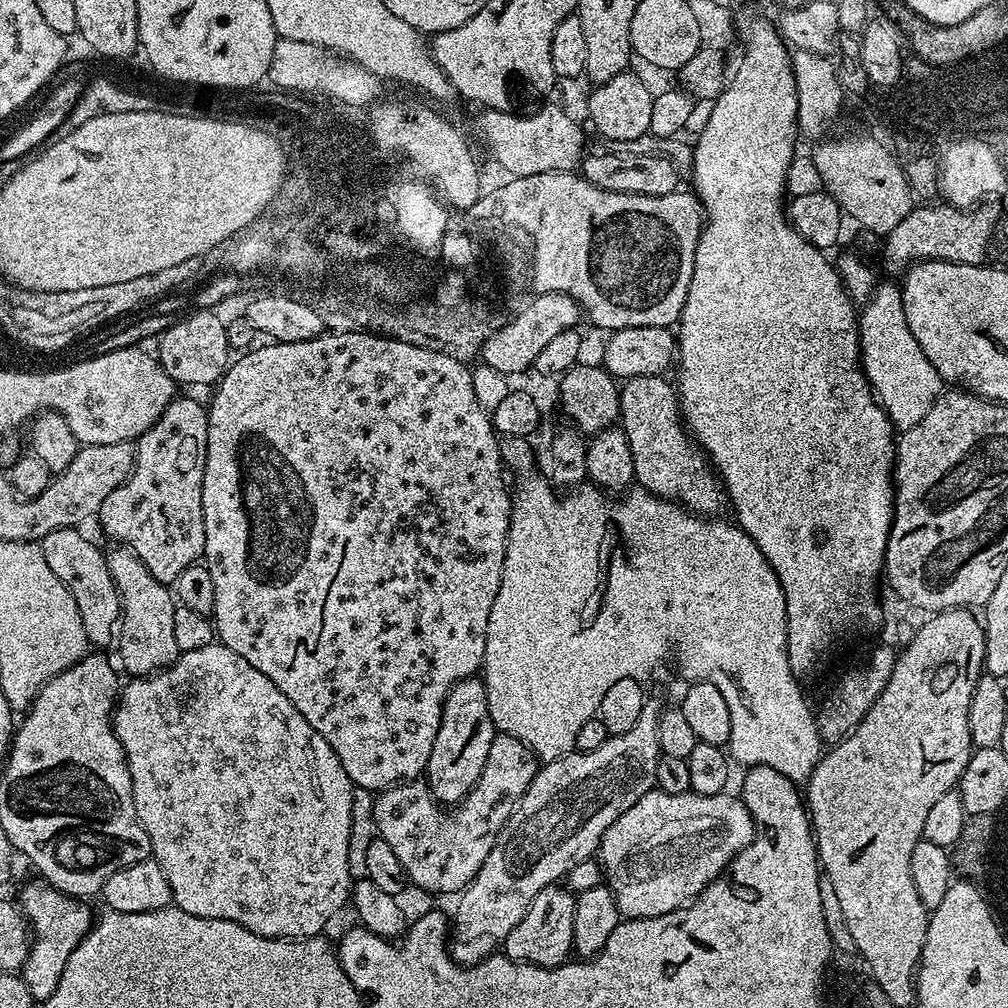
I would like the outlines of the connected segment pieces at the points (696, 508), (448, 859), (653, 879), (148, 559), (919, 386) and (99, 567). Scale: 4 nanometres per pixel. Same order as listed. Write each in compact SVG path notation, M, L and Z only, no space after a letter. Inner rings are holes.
M635 376L623 381L620 390L619 427L624 429L630 442L630 454L634 462L635 483L645 492L653 492L661 500L674 500L677 504L695 512L697 516L716 518L726 508L723 483L716 475L704 449L695 443L684 426L680 415L680 398L671 379L664 376Z
M497 734L490 746L490 754L486 758L486 766L478 778L476 785L470 790L465 800L460 801L451 810L445 810L440 801L432 797L427 783L419 779L409 780L385 788L375 797L372 809L374 823L379 839L385 840L394 850L398 862L402 862L402 870L409 881L417 884L424 892L453 892L459 894L482 870L490 850L494 850L494 842L500 831L512 817L520 799L526 794L530 782L534 782L538 771L538 758L518 738Z
M653 790L642 798L638 798L638 802L634 802L634 806L630 806L630 810L626 810L626 814L622 814L622 818L618 818L614 822L614 826L610 826L610 830L606 830L606 834L600 840L598 861L603 869L603 879L606 881L608 889L614 894L621 917L637 920L638 918L654 918L658 914L670 914L674 910L685 907L689 902L695 900L706 885L717 880L719 876L724 875L734 857L752 842L753 836L758 831L751 814L748 812L748 807L744 805L743 799L736 797L735 800L734 797L728 795L699 796L697 792L691 790L682 794L668 794L659 790Z
M182 396L173 398L164 413L154 422L154 426L135 441L132 472L124 479L124 484L112 491L106 502L102 502L98 513L100 528L112 542L138 554L146 570L150 570L150 574L154 574L158 582L169 586L175 585L186 566L197 563L203 557L206 546L202 482L208 449L208 410L203 403L200 405L198 401Z
M880 282L873 287L871 296L859 309L858 327L860 364L864 368L868 385L872 387L872 393L876 395L876 401L884 407L893 429L918 426L918 422L930 414L930 406L934 406L940 396L942 381L938 370L930 366L930 358L922 354L922 346L918 346L914 334L910 334L899 283Z
M79 527L50 530L50 534L46 534L38 543L42 558L46 558L58 582L70 590L78 606L78 615L82 617L82 630L86 630L89 645L96 647L97 644L100 647L97 649L104 650L111 640L113 643L120 623L120 595L114 586L114 578L110 578L101 549L96 549L80 531Z

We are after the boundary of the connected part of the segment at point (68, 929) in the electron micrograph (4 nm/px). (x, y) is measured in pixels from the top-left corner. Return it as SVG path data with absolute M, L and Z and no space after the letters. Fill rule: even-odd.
M39 883L26 885L20 892L20 900L18 899L18 907L30 929L28 957L22 969L22 977L36 1002L54 994L58 978L62 978L62 970L66 970L66 958L74 954L74 950L82 942L82 938L86 938L94 923L94 915L84 905L87 903L83 899L59 892L53 884Z

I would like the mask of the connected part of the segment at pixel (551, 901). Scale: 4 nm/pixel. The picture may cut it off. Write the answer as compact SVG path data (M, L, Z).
M554 883L541 890L534 902L530 902L530 910L526 910L522 922L518 922L518 926L514 926L514 930L510 930L504 939L503 955L521 964L537 964L539 968L557 968L559 964L565 963L574 948L575 905L574 892L567 886Z

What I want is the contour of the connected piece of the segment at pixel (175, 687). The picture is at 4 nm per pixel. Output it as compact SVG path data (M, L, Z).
M219 642L202 646L202 650L182 652L172 667L154 672L151 676L129 679L123 685L112 718L112 730L118 742L122 742L122 750L126 754L136 817L150 838L151 859L162 866L162 874L166 874L166 882L170 882L175 907L198 918L238 922L238 926L246 926L246 930L254 930L254 934L275 940L320 936L323 928L343 910L344 904L346 908L350 900L348 847L352 829L352 779L346 770L342 770L342 762L338 762L334 750L330 750L330 742L326 742L322 734L318 734L314 726L310 726L306 718L298 714L294 702L290 702L290 698L286 698L286 694L282 694L282 690L278 690L278 686L274 686L274 682L270 682L262 670L254 670L246 658L234 654L234 650Z

